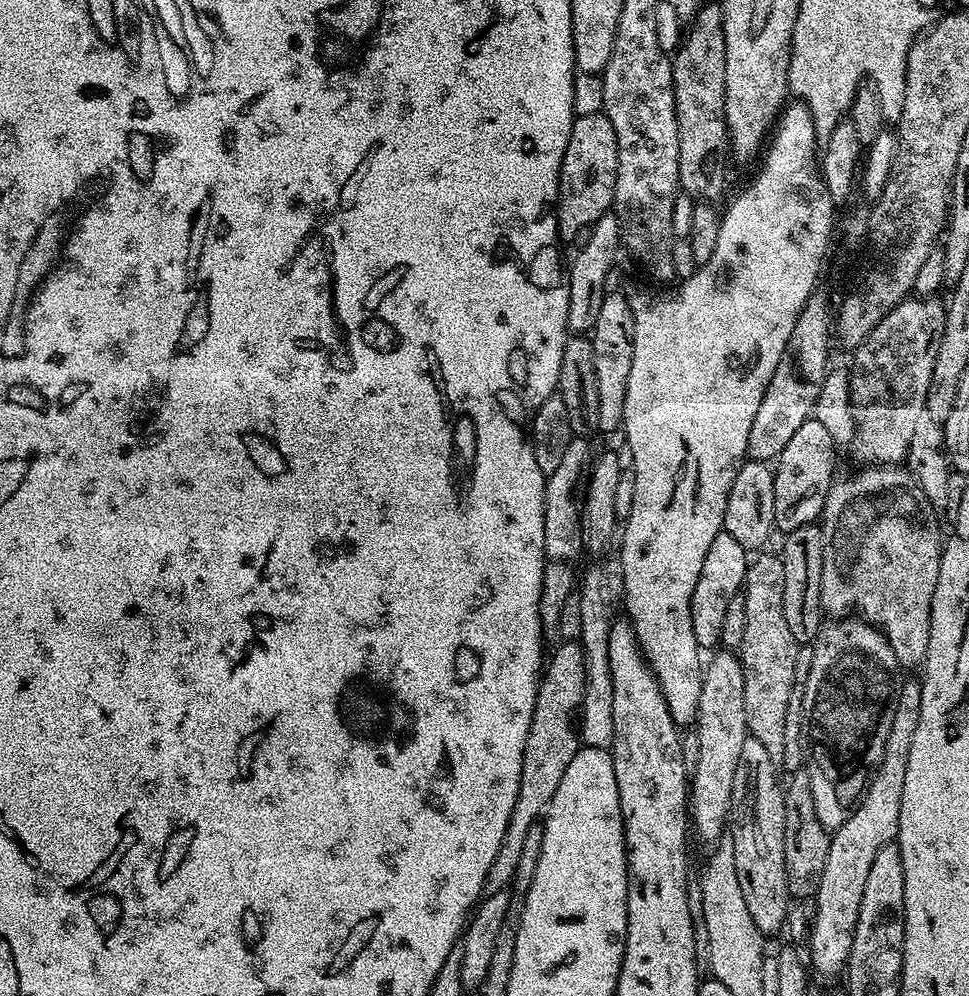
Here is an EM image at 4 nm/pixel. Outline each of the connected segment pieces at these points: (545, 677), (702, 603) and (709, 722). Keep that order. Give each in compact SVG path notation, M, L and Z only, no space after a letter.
M560 642L557 645L553 652L551 649L542 669L540 688L536 691L534 702L534 718L530 722L530 734L526 738L526 750L522 758L522 782L518 786L518 799L514 802L514 810L510 810L510 822L506 822L502 846L498 846L498 854L494 854L494 862L490 862L490 870L486 874L484 886L488 892L499 892L511 885L518 870L518 862L522 859L526 834L538 818L545 815L548 803L554 798L554 790L562 786L562 778L574 754L582 747L576 723L587 686L584 652L576 642Z
M721 530L702 562L702 574L698 574L698 586L694 586L694 598L690 606L694 638L701 650L712 647L715 649L720 644L726 610L730 602L734 602L741 595L749 563L749 553L742 546L738 546L738 541L730 538L728 532Z
M720 650L715 653L716 657L712 661L707 661L704 670L704 681L702 682L702 698L698 698L698 714L694 721L694 729L696 728L696 773L693 771L690 776L690 824L694 829L694 836L700 840L716 840L719 841L720 835L725 835L726 825L730 820L730 809L732 806L732 787L734 786L734 770L738 770L738 757L742 754L742 742L750 739L748 735L748 727L746 726L746 682L742 674L742 662L739 655L732 650Z

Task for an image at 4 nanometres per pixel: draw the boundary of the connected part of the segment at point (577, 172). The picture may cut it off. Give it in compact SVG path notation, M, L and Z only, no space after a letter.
M603 112L576 116L572 121L566 154L560 167L560 199L556 222L561 237L576 236L591 229L612 208L614 186L618 182L618 138L610 118Z

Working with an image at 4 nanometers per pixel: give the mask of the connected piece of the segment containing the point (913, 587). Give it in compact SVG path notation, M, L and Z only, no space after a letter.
M864 466L861 472L848 476L845 480L837 479L828 492L824 503L824 512L820 515L818 527L824 533L822 546L822 594L820 595L821 609L832 618L848 618L855 614L861 620L880 629L880 633L888 639L896 655L897 665L908 668L923 665L928 653L930 642L930 610L934 602L934 590L938 586L938 566L942 551L942 536L940 540L940 520L936 517L937 509L927 500L926 494L917 484L917 477L904 466Z

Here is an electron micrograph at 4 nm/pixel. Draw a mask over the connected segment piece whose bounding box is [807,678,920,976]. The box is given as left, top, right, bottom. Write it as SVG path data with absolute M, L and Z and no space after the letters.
M914 678L905 684L903 681L898 688L894 722L890 722L890 738L886 738L882 762L873 772L852 816L831 833L830 854L826 854L826 870L822 870L822 882L814 897L816 913L812 916L812 929L808 932L807 955L815 975L817 972L820 976L836 976L845 971L854 942L854 926L858 926L862 890L866 890L866 878L870 874L874 854L900 835L902 786L906 783L906 762L910 762L910 746L914 743L919 713L920 680Z

